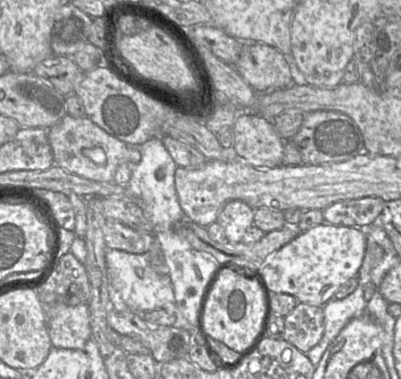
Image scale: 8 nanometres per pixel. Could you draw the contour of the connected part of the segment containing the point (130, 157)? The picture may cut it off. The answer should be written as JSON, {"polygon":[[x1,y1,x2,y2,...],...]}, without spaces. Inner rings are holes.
{"polygon":[[66,114,58,123,47,129,47,137,55,165,93,181,112,182,116,168,120,164,137,164,141,160,139,146,120,141,86,116,74,118]]}

